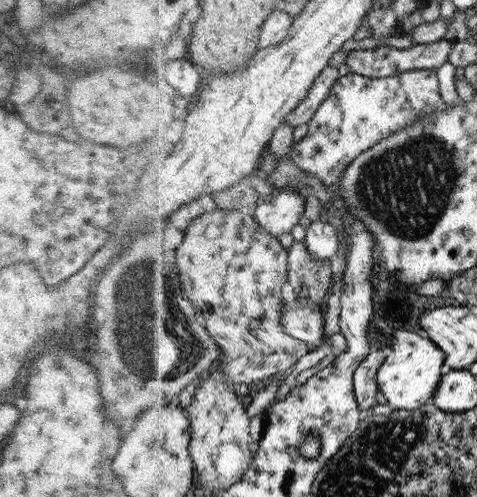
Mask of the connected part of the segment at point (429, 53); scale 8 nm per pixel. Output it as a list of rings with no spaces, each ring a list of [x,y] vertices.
[[[443,38],[432,43],[416,43],[410,48],[376,47],[375,49],[352,49],[344,62],[351,70],[351,77],[367,79],[387,79],[402,75],[408,70],[434,69],[448,61],[453,43]]]

